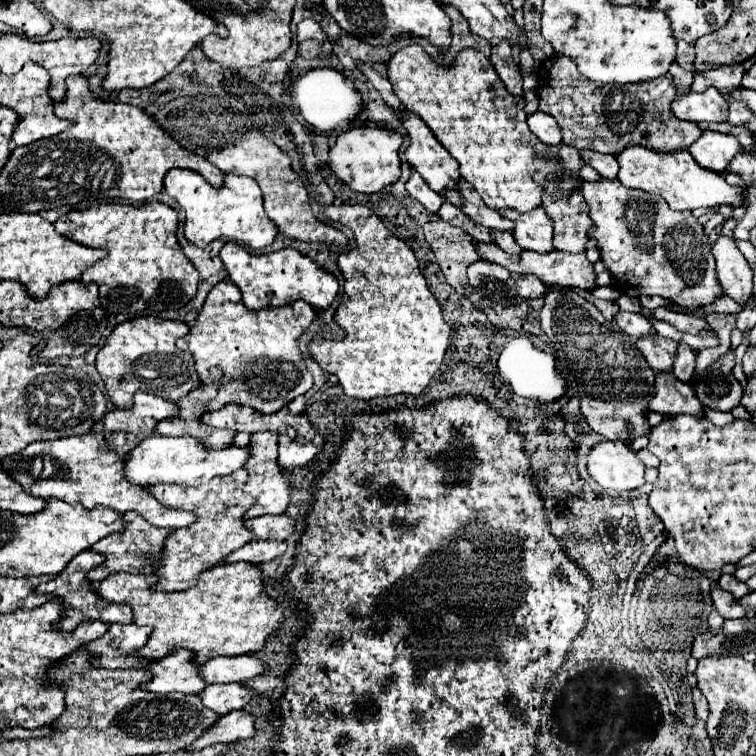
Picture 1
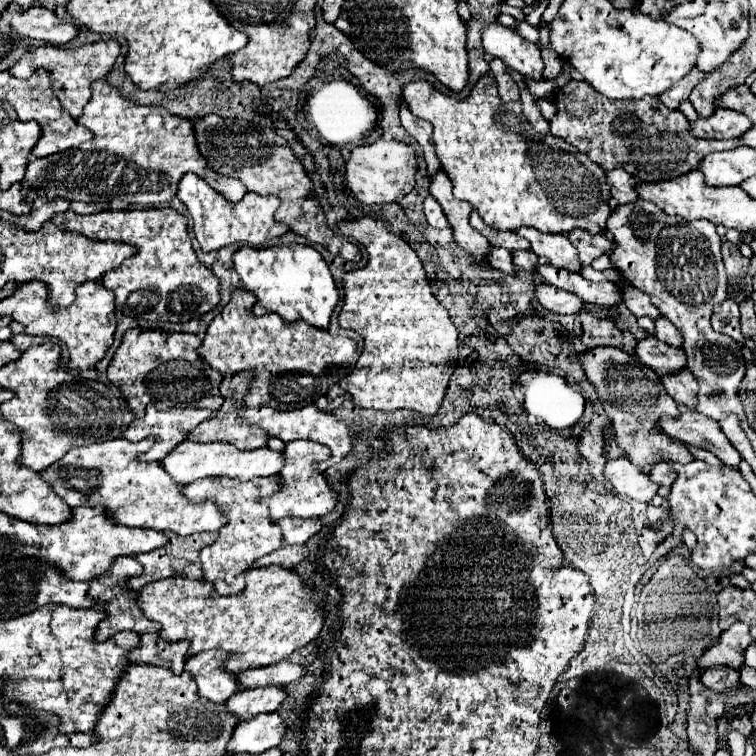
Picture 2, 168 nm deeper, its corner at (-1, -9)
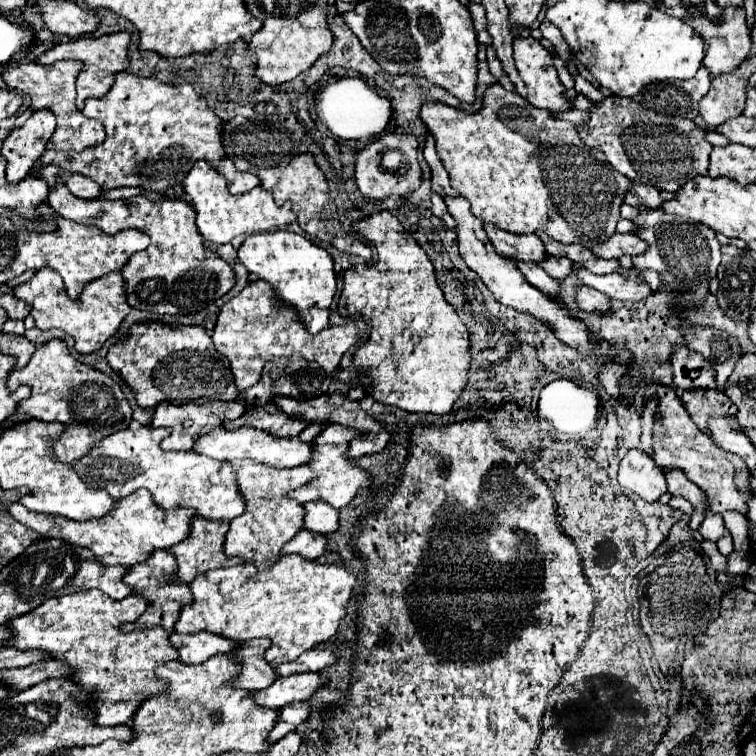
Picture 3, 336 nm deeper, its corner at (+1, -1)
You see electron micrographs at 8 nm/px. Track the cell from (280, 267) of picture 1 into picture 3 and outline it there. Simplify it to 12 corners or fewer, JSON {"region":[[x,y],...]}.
{"region":[[301,234],[247,236],[239,260],[295,306],[329,326],[333,258]]}

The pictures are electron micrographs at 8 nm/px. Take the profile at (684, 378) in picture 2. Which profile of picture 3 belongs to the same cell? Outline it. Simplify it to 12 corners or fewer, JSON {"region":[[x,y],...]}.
{"region":[[687,390],[681,396],[693,422],[709,434],[711,416],[735,416],[723,392]]}

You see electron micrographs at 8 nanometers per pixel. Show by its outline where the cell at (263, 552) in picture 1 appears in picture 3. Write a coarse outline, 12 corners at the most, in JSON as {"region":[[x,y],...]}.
{"region":[[303,530],[285,544],[285,554],[315,560],[327,550],[327,536]]}

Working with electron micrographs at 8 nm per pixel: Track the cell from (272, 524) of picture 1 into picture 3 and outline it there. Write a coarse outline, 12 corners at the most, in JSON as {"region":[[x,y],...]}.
{"region":[[327,502],[305,504],[305,528],[331,534],[339,512]]}

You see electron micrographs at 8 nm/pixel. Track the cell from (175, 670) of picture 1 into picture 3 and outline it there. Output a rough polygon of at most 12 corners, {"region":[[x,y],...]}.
{"region":[[269,638],[243,642],[233,652],[243,664],[233,682],[245,690],[277,680],[265,660]]}

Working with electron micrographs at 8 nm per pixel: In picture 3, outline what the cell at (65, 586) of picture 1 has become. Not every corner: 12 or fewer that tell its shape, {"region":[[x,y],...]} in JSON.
{"region":[[157,550],[137,564],[125,584],[153,600],[151,626],[173,632],[181,608],[193,602],[189,584],[169,580],[175,556]]}

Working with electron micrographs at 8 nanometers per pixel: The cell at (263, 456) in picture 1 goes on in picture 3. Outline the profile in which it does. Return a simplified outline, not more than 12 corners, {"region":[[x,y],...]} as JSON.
{"region":[[325,426],[309,462],[313,482],[293,500],[347,506],[371,474],[347,454],[357,430]]}

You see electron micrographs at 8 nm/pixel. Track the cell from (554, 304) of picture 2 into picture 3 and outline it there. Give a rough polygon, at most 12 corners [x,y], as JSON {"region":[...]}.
{"region":[[581,286],[575,304],[583,312],[607,314],[611,298]]}

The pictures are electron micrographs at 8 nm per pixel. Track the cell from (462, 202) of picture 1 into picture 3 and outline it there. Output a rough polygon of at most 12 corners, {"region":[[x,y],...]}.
{"region":[[485,224],[501,258],[541,262],[547,258],[537,234],[505,234]]}

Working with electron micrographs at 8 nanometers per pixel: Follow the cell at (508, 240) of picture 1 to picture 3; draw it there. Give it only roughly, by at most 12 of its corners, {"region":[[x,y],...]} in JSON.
{"region":[[547,256],[541,268],[551,278],[565,278],[573,272],[569,258]]}

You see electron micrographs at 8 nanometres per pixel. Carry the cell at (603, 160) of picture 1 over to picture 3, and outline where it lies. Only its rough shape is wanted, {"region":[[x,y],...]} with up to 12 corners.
{"region":[[633,184],[625,196],[629,206],[661,208],[673,194],[655,186]]}

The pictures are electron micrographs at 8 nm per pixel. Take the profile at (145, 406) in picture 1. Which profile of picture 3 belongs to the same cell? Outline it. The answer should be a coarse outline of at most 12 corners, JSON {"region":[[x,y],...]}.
{"region":[[243,400],[159,404],[151,426],[173,428],[165,450],[191,450],[197,436],[247,410]]}

